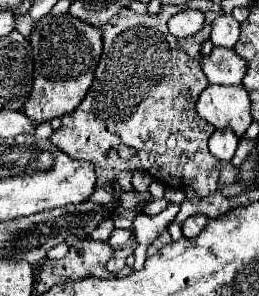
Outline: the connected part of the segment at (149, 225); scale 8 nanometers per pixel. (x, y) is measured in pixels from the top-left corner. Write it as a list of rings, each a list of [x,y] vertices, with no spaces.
[[[170,203],[162,213],[158,215],[146,215],[146,213],[138,213],[138,217],[134,219],[134,227],[132,227],[132,233],[134,233],[134,239],[136,239],[136,249],[134,249],[134,255],[136,255],[136,269],[140,269],[146,261],[146,249],[148,245],[160,235],[166,231],[168,223],[176,217],[176,213],[180,211],[178,205]]]

